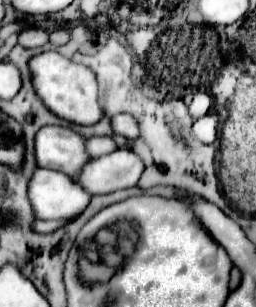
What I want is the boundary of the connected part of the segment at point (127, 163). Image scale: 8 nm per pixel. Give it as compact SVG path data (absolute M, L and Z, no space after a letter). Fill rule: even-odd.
M118 148L112 154L92 158L72 180L80 184L90 196L110 194L136 186L142 170L142 160L130 148Z

